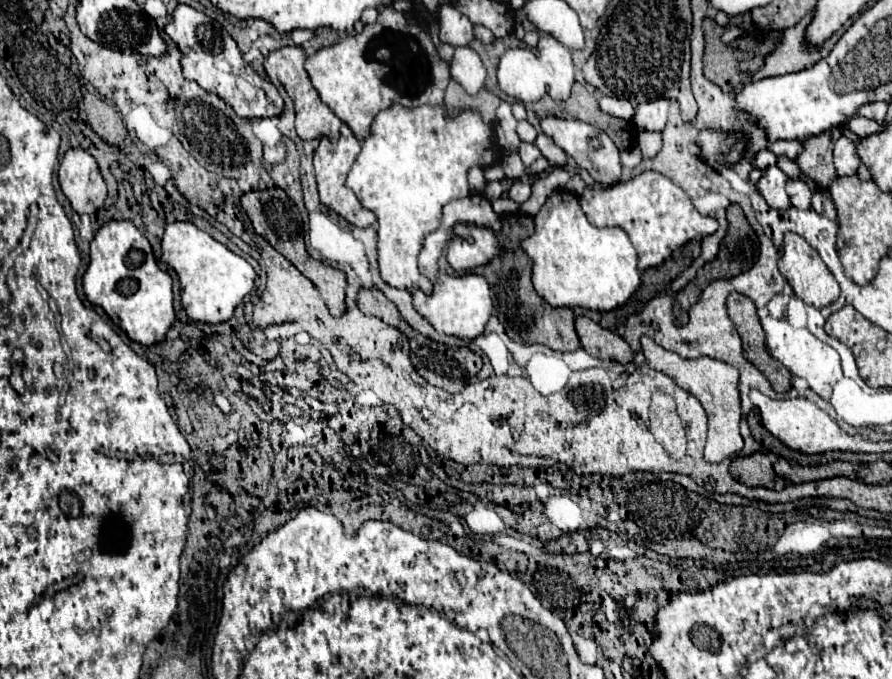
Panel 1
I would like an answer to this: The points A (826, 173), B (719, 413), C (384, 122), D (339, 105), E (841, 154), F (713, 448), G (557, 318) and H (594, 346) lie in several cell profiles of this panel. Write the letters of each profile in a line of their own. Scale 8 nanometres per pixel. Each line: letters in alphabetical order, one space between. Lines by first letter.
A
B F
C
D
E
G
H

